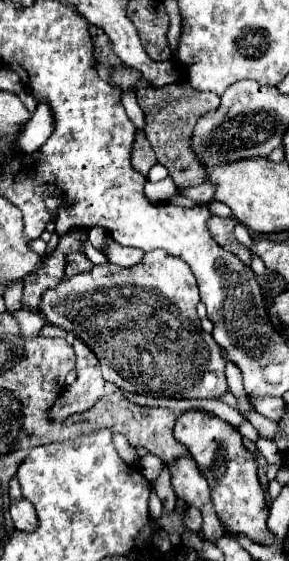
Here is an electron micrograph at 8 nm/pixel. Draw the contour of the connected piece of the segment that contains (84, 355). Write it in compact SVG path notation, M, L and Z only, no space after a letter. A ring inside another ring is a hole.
M74 339L72 343L76 351L76 373L78 379L74 385L66 387L64 393L56 399L50 409L50 417L56 421L64 421L66 417L90 409L104 397L104 377L100 371L100 363L96 363L96 355L88 351L86 343Z

